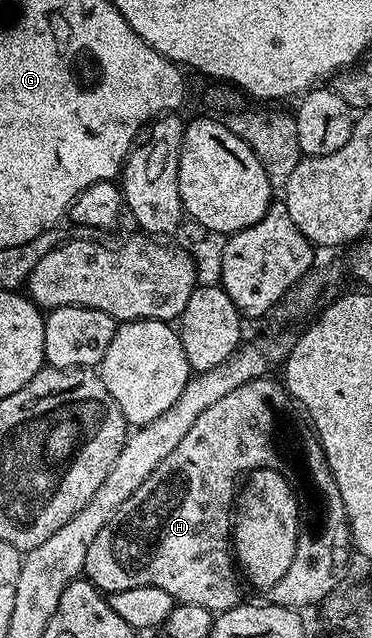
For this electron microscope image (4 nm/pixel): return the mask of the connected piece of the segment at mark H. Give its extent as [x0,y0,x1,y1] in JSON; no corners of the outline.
[83,378,353,614]

